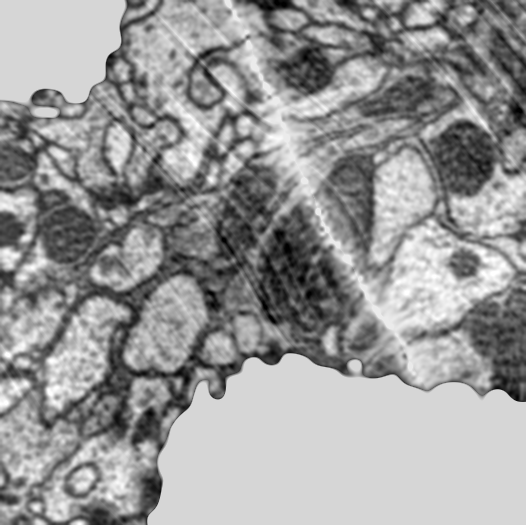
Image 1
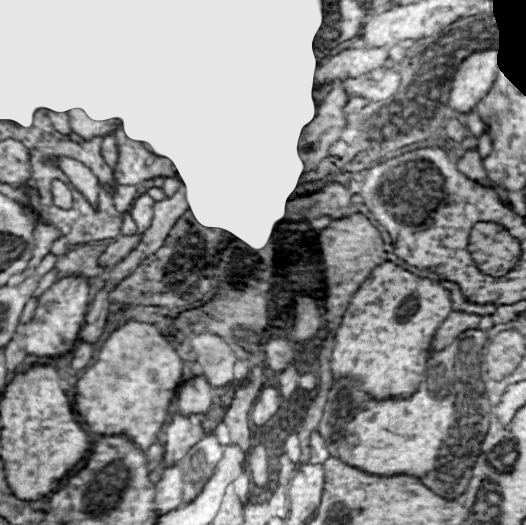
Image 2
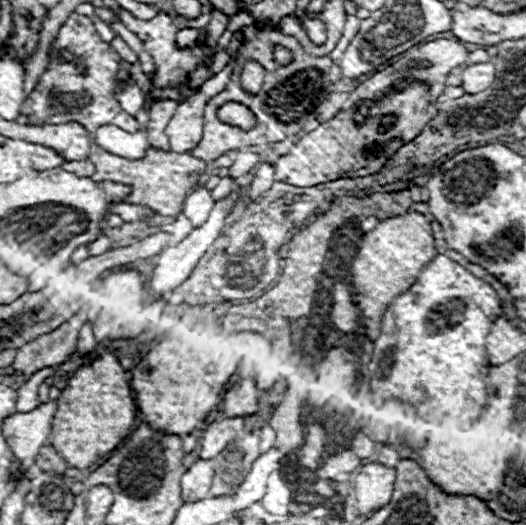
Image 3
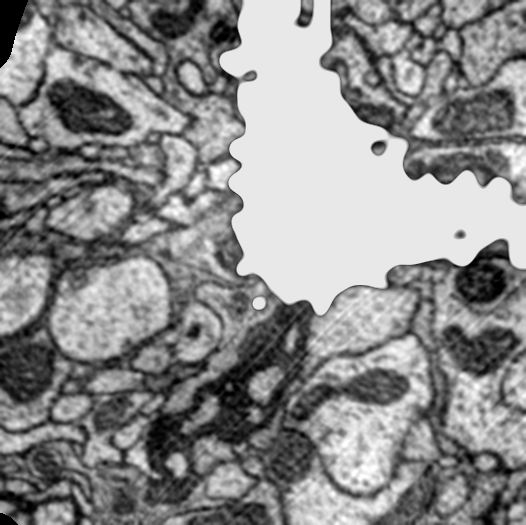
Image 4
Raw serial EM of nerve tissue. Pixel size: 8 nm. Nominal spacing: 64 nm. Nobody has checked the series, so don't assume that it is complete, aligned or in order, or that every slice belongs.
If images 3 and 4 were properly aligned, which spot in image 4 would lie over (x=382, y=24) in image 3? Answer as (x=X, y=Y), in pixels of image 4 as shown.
(x=474, y=100)

